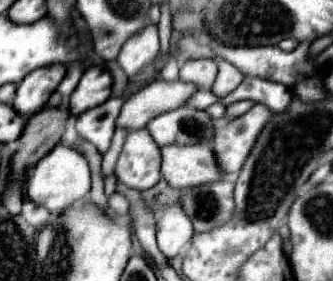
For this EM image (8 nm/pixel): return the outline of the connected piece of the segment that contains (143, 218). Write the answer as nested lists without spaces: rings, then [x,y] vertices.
[[[117,182],[116,191],[125,195],[131,202],[131,222],[133,222],[133,232],[143,246],[143,250],[157,262],[157,264],[167,264],[167,258],[159,252],[157,240],[155,240],[155,218],[151,212],[145,212],[143,204],[139,204],[139,192],[127,188],[121,182]]]

